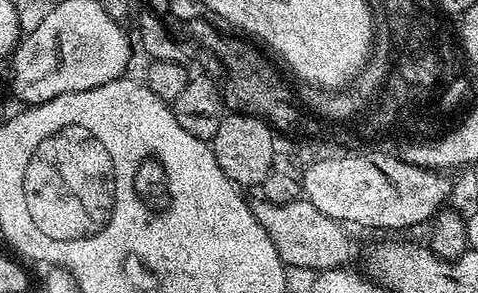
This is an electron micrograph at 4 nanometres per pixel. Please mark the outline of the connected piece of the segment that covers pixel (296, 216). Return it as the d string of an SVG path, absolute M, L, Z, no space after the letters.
M263 198L257 200L257 204L251 205L252 213L262 230L266 230L270 242L274 242L281 262L289 269L313 268L313 273L319 274L331 268L351 265L356 256L356 240L341 221L322 214L322 210L318 210L318 206L311 204L307 198L289 204L275 204Z

